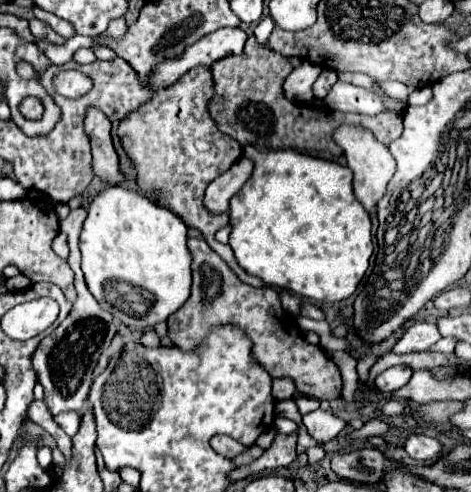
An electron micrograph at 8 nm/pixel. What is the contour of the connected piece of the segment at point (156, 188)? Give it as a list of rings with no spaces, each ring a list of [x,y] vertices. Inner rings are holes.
[[[200,65],[190,69],[176,83],[156,91],[144,105],[130,111],[120,121],[118,137],[134,165],[138,189],[154,195],[158,205],[178,213],[188,227],[198,229],[242,282],[260,288],[266,286],[264,282],[248,275],[236,263],[231,247],[214,241],[214,233],[228,225],[228,213],[212,213],[204,207],[204,191],[208,183],[226,173],[242,157],[242,145],[218,131],[208,115],[208,101],[214,95],[212,85],[208,67]]]

